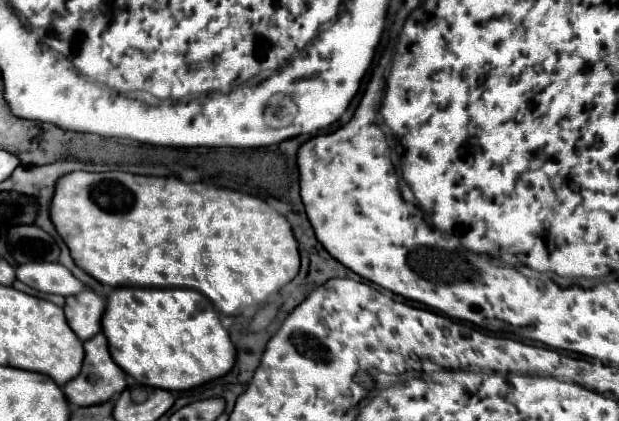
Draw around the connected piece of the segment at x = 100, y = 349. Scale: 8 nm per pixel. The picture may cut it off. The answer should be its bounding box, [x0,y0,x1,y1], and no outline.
[63,333,127,405]

